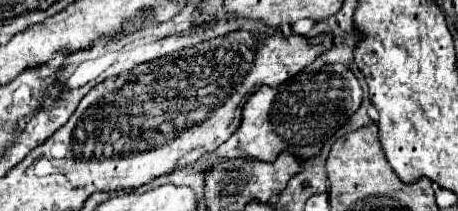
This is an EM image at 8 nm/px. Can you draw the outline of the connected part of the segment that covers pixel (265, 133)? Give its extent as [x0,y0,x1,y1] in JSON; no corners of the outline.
[237,63,363,161]

